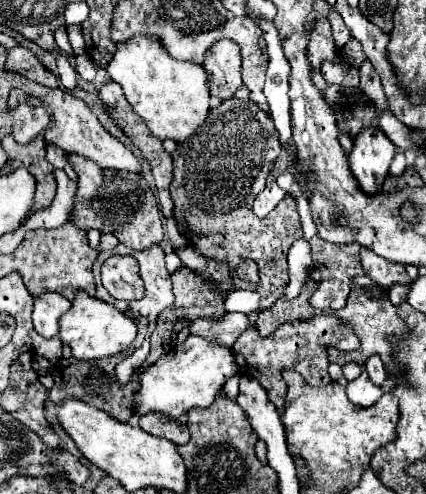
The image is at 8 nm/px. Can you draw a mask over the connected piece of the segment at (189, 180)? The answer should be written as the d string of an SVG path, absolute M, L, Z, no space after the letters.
M224 100L220 106L212 108L206 122L198 128L192 140L186 140L184 144L178 144L178 148L172 154L174 160L174 180L170 186L170 194L174 200L174 218L178 222L178 228L182 236L196 248L204 258L220 260L220 262L238 262L238 260L254 260L260 268L260 282L248 284L240 278L232 278L236 282L236 288L252 288L260 295L260 310L254 310L248 314L248 322L252 326L256 324L258 314L276 302L278 296L282 296L284 288L288 286L288 266L286 266L286 254L294 240L302 238L302 224L298 216L298 208L292 196L286 196L266 218L256 218L252 214L252 200L254 196L264 188L266 176L272 170L276 158L282 152L282 144L278 142L278 132L274 128L274 122L270 115L266 114L254 102L250 100Z

